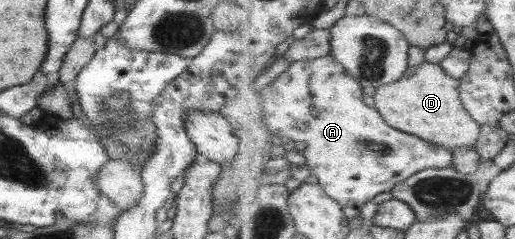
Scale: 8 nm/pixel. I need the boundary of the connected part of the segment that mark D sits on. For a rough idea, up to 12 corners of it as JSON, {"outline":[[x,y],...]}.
{"outline":[[424,60],[376,88],[374,108],[402,132],[452,150],[482,128],[460,79]]}

